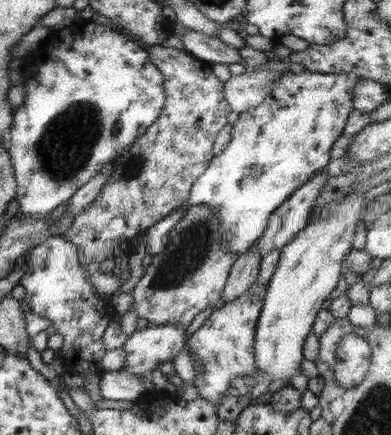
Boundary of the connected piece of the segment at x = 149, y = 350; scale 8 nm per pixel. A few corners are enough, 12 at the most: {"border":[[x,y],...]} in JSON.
{"border":[[149,325],[122,346],[123,369],[145,377],[185,348],[186,329]]}

